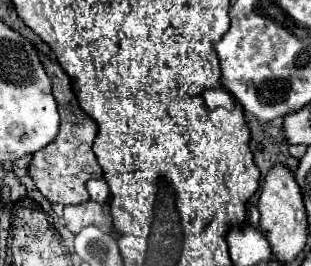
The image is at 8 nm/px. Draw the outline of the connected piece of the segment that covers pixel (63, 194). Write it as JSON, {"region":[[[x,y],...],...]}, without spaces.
{"region":[[[40,54],[40,58],[42,58],[46,74],[52,80],[52,92],[54,92],[56,102],[58,102],[62,124],[60,124],[60,132],[58,132],[56,140],[32,156],[30,174],[32,174],[36,188],[50,202],[58,202],[64,206],[84,204],[90,200],[90,196],[86,192],[86,182],[92,178],[102,178],[102,168],[100,168],[100,164],[92,152],[92,144],[94,144],[94,138],[98,134],[98,124],[88,114],[84,114],[78,100],[74,100],[76,94],[72,90],[72,82],[70,82],[68,74],[60,68],[60,64],[56,60],[46,58],[44,54]]]}

